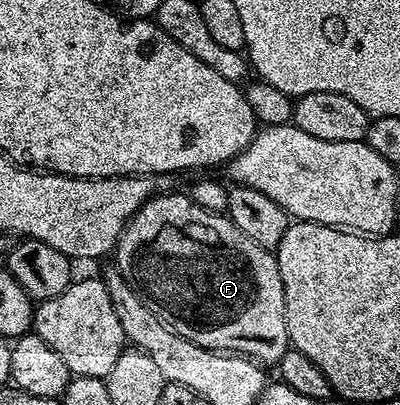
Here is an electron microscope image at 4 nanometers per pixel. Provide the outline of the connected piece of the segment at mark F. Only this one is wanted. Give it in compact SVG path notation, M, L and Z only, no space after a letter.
M158 193L147 200L141 208L129 218L125 231L117 240L115 270L132 285L141 296L142 301L150 307L162 321L175 333L179 333L196 347L206 347L212 351L224 351L234 355L243 355L262 365L280 364L283 353L290 350L291 344L287 333L287 317L285 316L285 298L283 297L283 277L279 277L279 265L276 254L272 250L261 247L247 233L243 233L224 214L205 211L200 205L193 203L188 194Z

